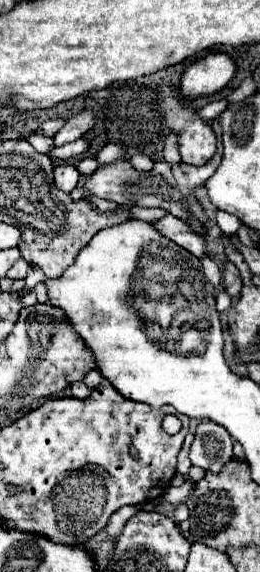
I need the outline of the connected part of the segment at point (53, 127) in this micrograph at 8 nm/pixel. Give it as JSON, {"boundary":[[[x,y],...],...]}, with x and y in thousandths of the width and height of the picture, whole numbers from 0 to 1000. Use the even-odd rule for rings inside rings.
{"boundary":[[[227,206],[227,210],[181,210],[181,213],[165,213],[165,217],[150,220],[142,234],[158,234],[158,238],[196,238],[196,241],[204,241],[204,238],[242,224],[242,217],[250,217],[242,206]]]}

